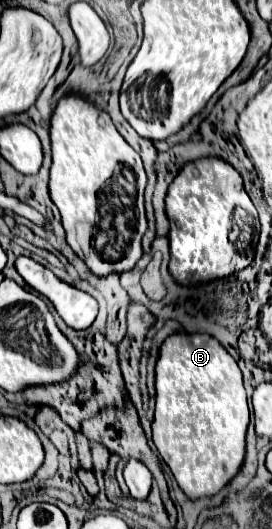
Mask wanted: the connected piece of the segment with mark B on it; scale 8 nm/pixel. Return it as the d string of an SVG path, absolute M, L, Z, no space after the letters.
M173 334L169 336L157 360L157 404L153 420L153 442L159 456L173 472L179 488L189 500L209 498L221 492L241 470L245 462L245 436L249 426L247 394L237 362L209 334Z

